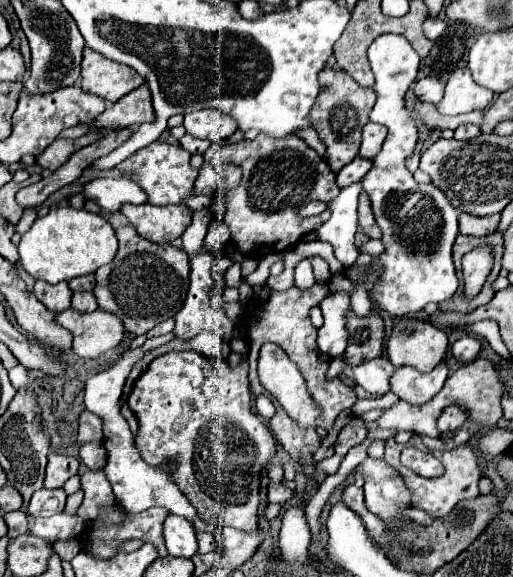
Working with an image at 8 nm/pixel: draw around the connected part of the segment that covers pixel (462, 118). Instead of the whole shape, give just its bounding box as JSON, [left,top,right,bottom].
[415,101,483,131]

